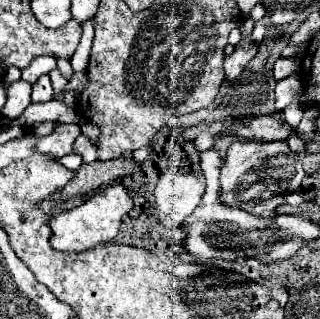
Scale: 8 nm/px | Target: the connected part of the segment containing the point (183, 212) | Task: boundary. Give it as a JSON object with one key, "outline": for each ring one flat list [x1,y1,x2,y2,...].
{"outline":[[174,171,164,173,154,189,156,217,162,225,166,229,180,227,200,203,204,187,204,175,184,175]]}

